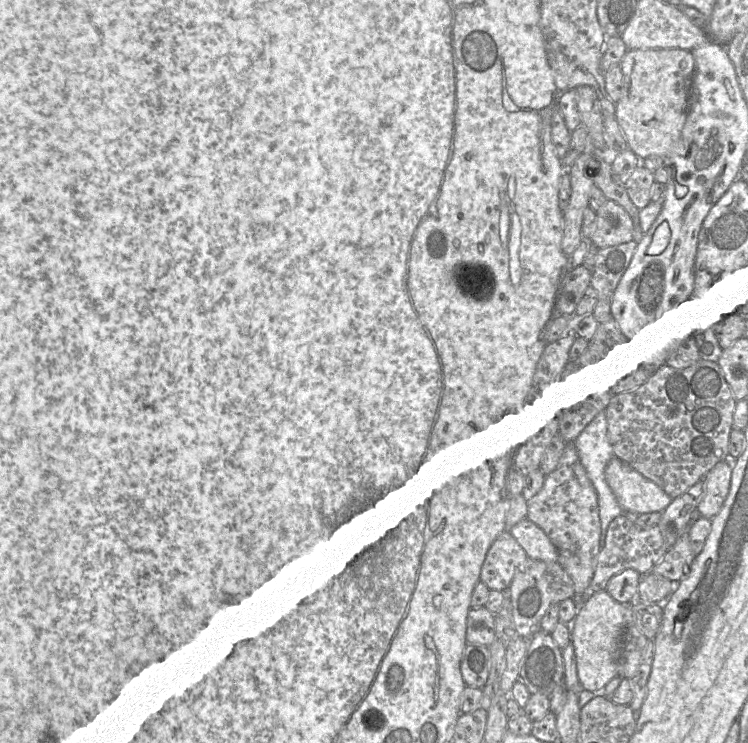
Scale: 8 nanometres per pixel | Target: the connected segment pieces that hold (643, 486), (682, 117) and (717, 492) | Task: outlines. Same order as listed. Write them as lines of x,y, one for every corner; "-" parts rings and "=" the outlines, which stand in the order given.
615,456
608,462
605,468
605,479
624,511
630,511
639,515
651,512
663,512
672,501
672,498
657,484
645,478
=
679,48
628,50
619,66
624,76
624,96
616,105
616,120
629,151
640,161
662,159
671,165
673,156
682,147
686,126
691,119
691,93
696,70
692,52
=
722,460
704,477
704,490
697,506
702,517
712,520
721,510
729,492
732,469

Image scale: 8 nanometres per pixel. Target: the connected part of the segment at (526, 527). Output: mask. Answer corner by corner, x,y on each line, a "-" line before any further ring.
524,518
508,529
523,548
528,558
557,562
558,552
545,532
529,518

